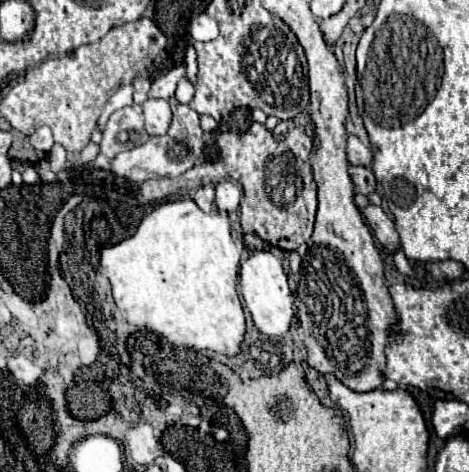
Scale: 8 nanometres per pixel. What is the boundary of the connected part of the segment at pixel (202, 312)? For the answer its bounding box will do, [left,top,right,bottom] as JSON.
[95,198,245,356]

